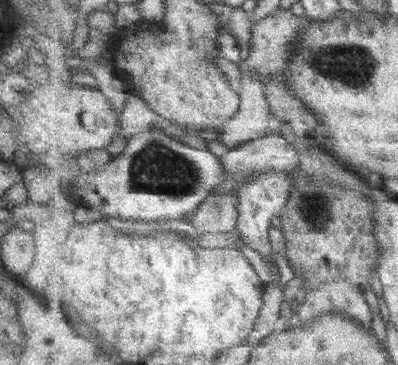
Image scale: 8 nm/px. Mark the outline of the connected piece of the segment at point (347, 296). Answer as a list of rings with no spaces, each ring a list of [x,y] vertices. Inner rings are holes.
[[[333,279],[330,281],[322,281],[317,283],[317,286],[313,286],[313,290],[309,290],[305,293],[305,303],[301,304],[301,307],[295,311],[295,315],[301,319],[301,321],[313,321],[313,317],[321,317],[328,311],[336,311],[337,313],[344,313],[356,321],[360,321],[365,327],[371,327],[371,309],[363,297],[362,287],[355,286],[355,283],[348,279]]]

